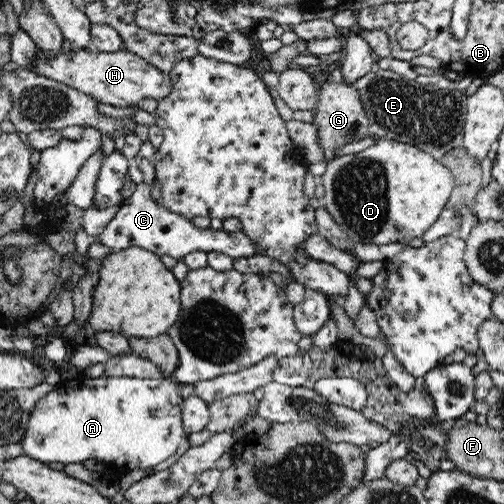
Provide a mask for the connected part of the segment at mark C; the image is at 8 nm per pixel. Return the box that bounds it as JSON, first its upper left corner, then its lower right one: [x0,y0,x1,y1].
[74,182,254,260]

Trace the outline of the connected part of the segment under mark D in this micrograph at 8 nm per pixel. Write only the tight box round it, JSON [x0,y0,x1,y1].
[319,138,455,246]

